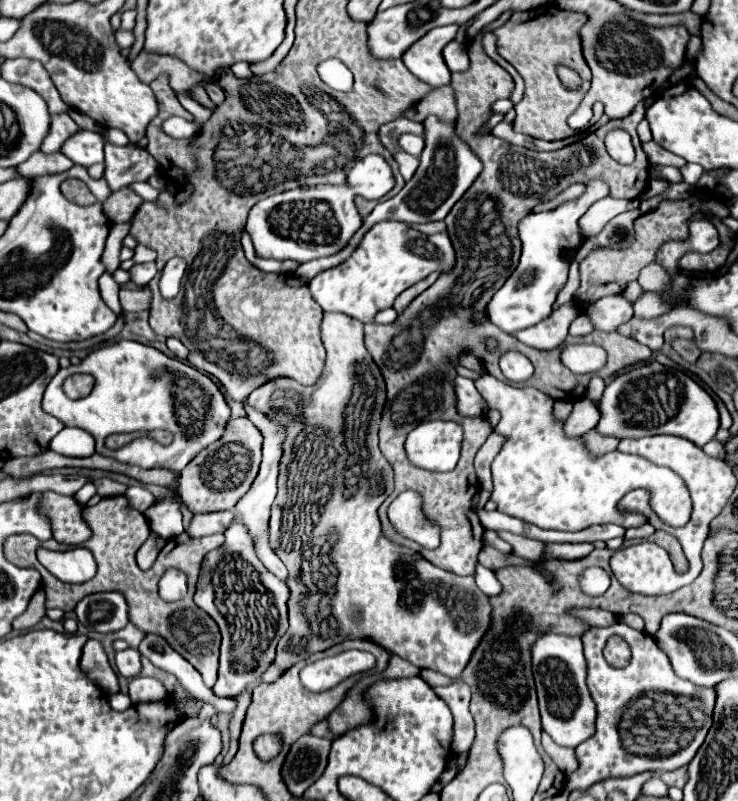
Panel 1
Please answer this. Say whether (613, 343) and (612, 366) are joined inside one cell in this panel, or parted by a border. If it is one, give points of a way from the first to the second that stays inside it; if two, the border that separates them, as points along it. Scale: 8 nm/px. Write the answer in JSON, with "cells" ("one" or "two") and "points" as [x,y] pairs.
{"cells":"one","points":[[613,355]]}

